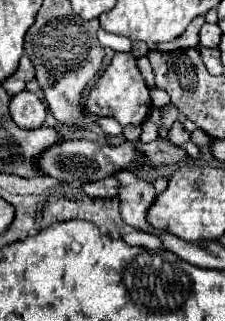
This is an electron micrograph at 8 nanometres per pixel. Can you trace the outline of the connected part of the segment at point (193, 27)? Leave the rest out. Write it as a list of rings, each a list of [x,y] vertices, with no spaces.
[[[196,16],[190,26],[186,28],[186,32],[182,36],[178,36],[178,40],[170,40],[170,42],[162,42],[158,44],[156,48],[162,50],[162,52],[170,52],[170,50],[176,50],[176,48],[196,48],[198,42],[200,42],[200,28],[204,26],[206,18],[204,16]]]

